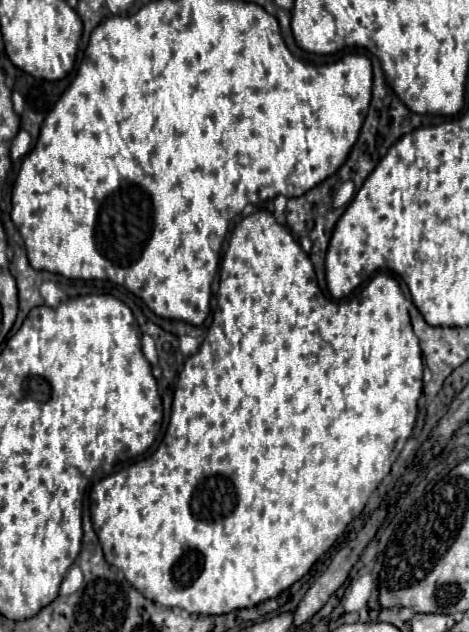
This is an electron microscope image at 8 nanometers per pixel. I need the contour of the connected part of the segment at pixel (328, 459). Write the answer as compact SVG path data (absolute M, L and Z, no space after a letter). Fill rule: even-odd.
M257 211L239 221L223 255L219 277L221 281L213 323L199 351L185 361L183 371L179 373L171 421L163 443L149 457L95 481L89 493L93 527L97 529L105 559L121 569L125 579L129 579L129 583L137 587L137 591L141 591L147 599L165 607L181 607L189 613L205 615L223 615L235 609L255 607L261 601L277 597L281 591L299 581L335 543L335 539L345 531L347 523L363 511L367 499L391 471L393 461L409 439L417 417L417 399L421 395L423 377L419 339L411 329L405 297L395 277L377 273L359 293L351 297L351 301L329 301L315 281L309 255L301 249L299 241L289 233L289 229L279 225L269 211Z

